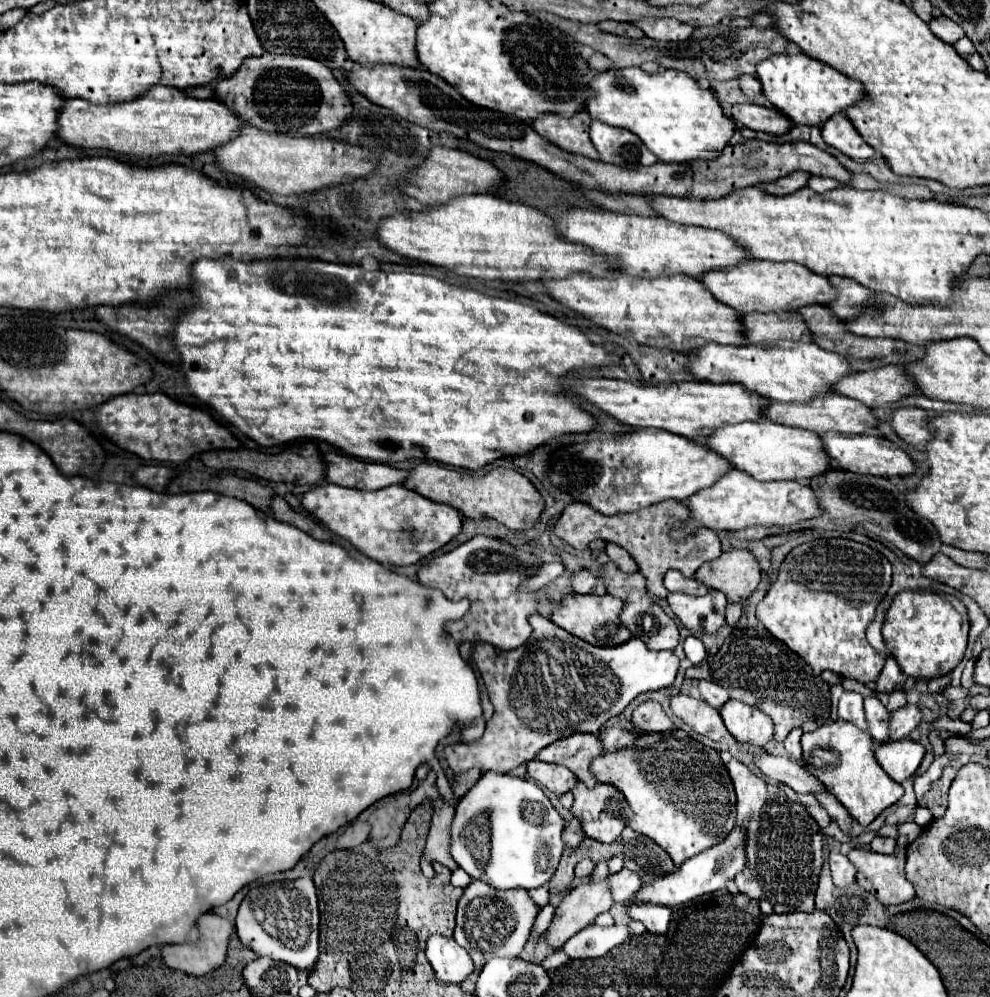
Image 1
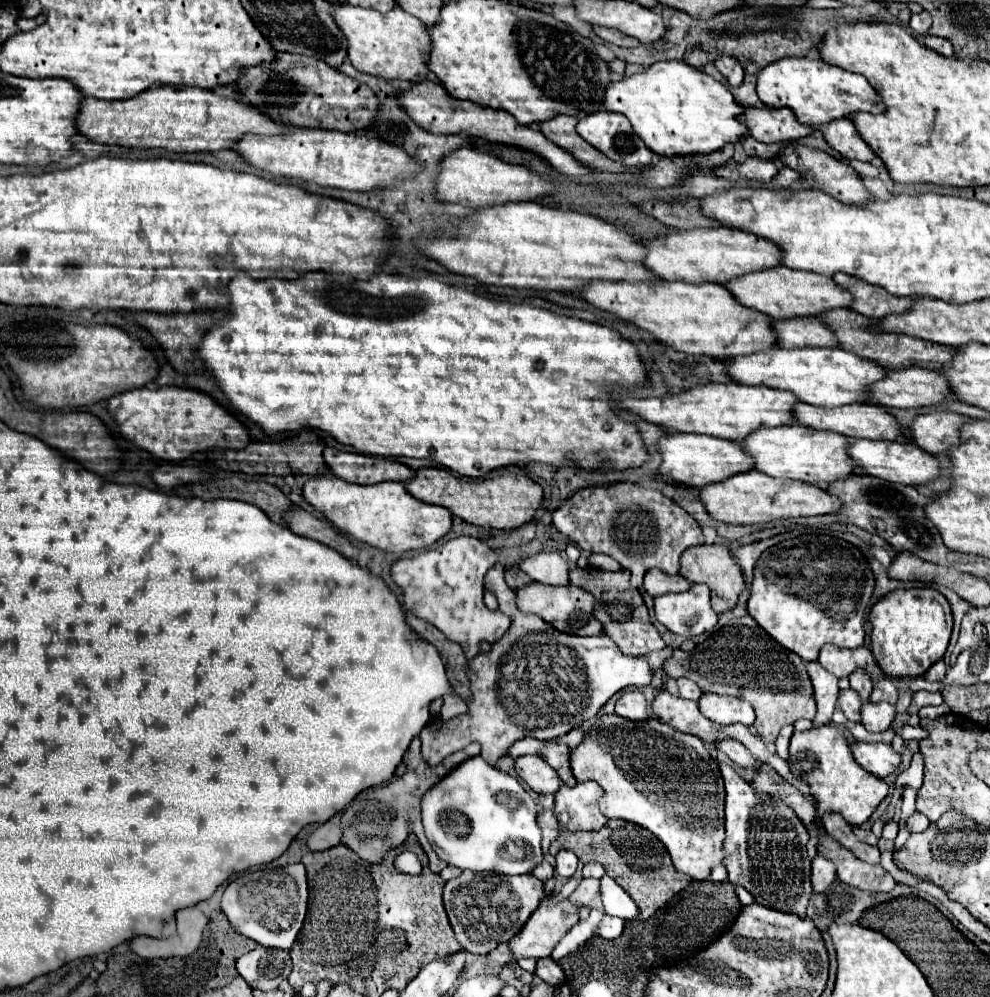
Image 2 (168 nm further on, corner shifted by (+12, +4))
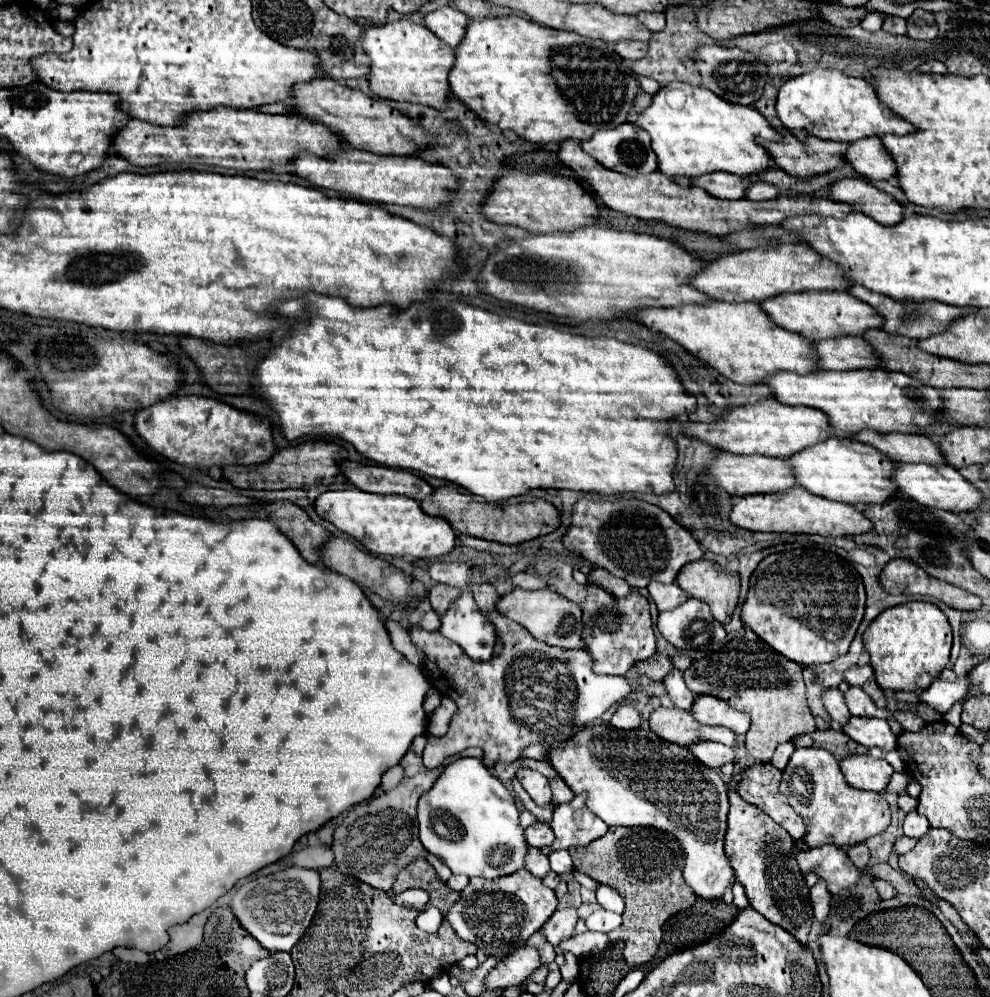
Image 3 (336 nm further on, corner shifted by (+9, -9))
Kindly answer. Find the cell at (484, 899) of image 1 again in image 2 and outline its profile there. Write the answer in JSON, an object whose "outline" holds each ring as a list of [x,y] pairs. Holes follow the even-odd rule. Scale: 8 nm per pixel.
{"outline":[[[462,871],[458,879],[448,881],[444,887],[444,907],[454,935],[464,951],[478,955],[488,955],[502,941],[510,941],[536,911],[544,897],[546,895],[542,891],[542,883],[534,879],[532,873],[510,877],[496,873]]]}

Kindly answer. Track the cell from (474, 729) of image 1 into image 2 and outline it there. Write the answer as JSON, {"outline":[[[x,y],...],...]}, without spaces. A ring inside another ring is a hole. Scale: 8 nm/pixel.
{"outline":[[[446,695],[444,697],[444,705],[442,705],[442,711],[440,711],[440,717],[444,721],[452,719],[452,717],[458,717],[458,715],[464,715],[468,711],[468,705],[458,697],[458,695]]]}

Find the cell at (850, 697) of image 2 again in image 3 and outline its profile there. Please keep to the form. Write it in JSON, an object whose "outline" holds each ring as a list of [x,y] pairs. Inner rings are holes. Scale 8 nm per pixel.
{"outline":[[[827,688],[823,694],[821,694],[821,700],[823,700],[823,706],[825,710],[829,712],[831,720],[839,722],[839,724],[847,724],[851,714],[849,714],[849,708],[845,706],[845,700],[843,700],[843,692],[839,688]]]}

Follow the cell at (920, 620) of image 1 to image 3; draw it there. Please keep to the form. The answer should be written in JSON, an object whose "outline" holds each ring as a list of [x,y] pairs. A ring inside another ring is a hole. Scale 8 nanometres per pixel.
{"outline":[[[909,602],[883,610],[863,632],[875,680],[881,690],[923,692],[947,668],[951,652],[951,626],[947,616],[931,602]]]}

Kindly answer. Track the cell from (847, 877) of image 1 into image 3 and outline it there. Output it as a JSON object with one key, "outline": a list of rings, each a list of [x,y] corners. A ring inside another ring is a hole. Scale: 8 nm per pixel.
{"outline":[[[819,880],[819,882],[811,888],[809,898],[811,898],[811,906],[813,906],[815,918],[817,918],[819,922],[825,920],[825,916],[829,914],[829,908],[831,908],[831,894],[829,894],[829,890],[827,890],[827,886],[825,886],[823,880]]]}

